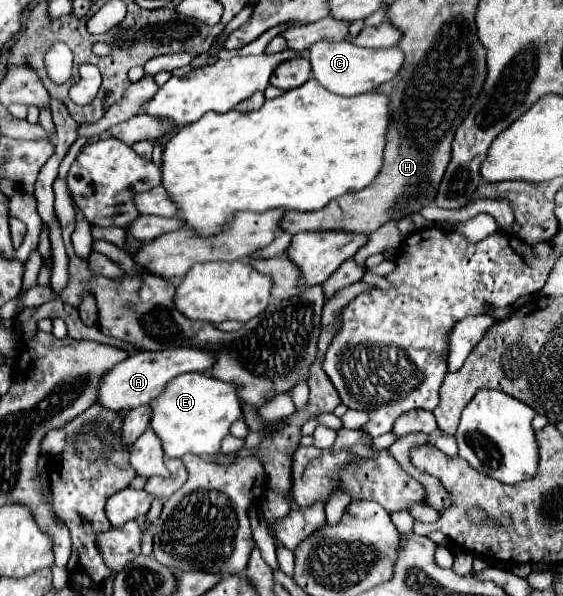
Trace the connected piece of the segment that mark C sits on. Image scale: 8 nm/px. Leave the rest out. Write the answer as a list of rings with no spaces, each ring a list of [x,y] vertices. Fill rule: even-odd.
[[[319,41],[319,43],[311,45],[309,55],[311,55],[313,77],[327,91],[331,91],[335,95],[345,95],[345,97],[375,91],[381,83],[391,81],[403,65],[403,51],[399,47],[365,49],[365,47],[357,47],[353,43],[347,43],[347,41],[339,41],[339,43]]]

